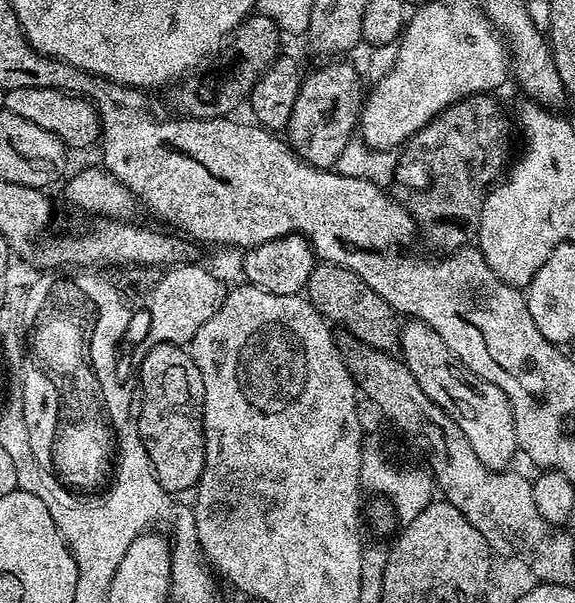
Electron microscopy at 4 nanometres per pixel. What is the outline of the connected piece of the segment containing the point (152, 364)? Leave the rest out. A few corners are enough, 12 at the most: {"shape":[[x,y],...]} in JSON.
{"shape":[[187,348],[140,361],[136,426],[169,495],[204,470],[204,388]]}

